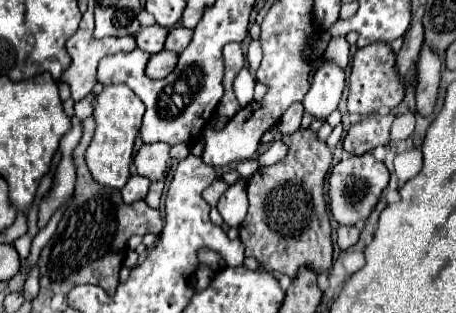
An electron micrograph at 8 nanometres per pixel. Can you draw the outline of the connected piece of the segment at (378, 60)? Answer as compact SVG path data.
M373 43L363 49L357 49L353 55L351 75L349 75L349 97L347 97L347 109L349 113L359 115L371 115L377 113L381 107L393 109L403 101L405 87L399 81L399 75L395 71L395 53L391 47L383 43Z

